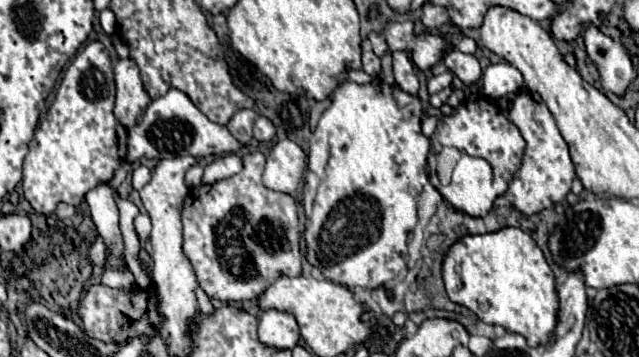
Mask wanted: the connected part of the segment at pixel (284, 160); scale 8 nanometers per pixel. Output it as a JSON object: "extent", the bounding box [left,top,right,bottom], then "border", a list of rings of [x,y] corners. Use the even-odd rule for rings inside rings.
{"extent":[264,141,306,195],"border":[[[278,141],[266,161],[264,185],[272,191],[294,195],[306,167],[306,153],[294,141]]]}

